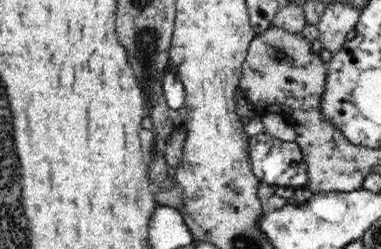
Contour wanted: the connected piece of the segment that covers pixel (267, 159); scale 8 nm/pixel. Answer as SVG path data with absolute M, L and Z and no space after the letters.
M264 131L249 138L248 154L251 172L261 182L295 189L307 187L307 165L296 141L281 141Z

